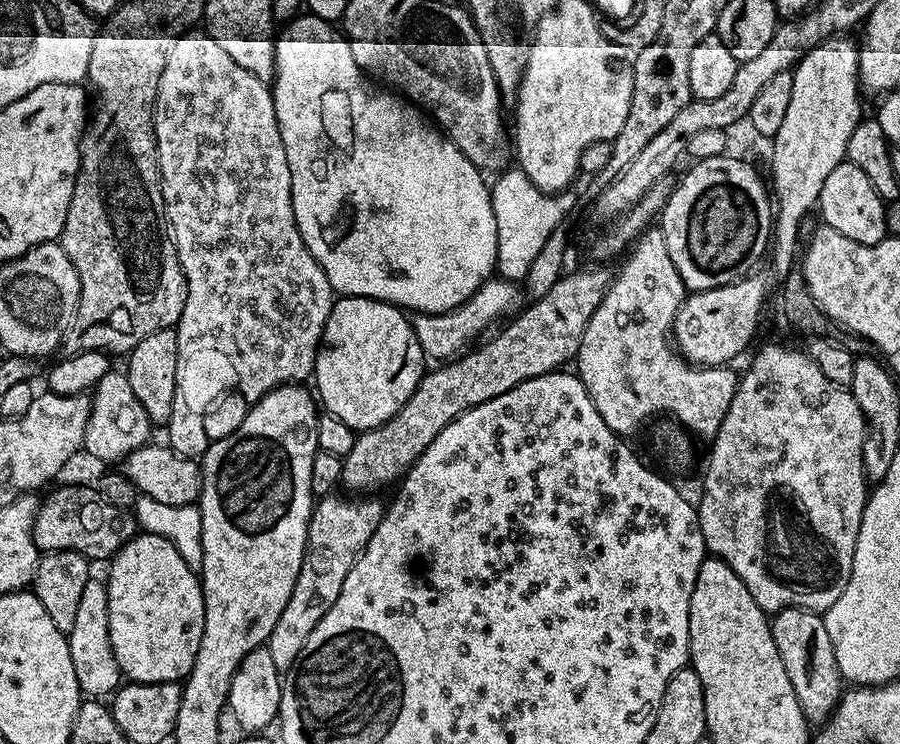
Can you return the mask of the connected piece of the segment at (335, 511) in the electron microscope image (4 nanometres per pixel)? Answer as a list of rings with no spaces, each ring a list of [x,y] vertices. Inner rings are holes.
[[[340,495],[323,497],[313,507],[308,523],[308,546],[290,594],[290,602],[286,602],[286,610],[282,610],[278,622],[274,622],[274,630],[268,635],[266,646],[270,650],[270,659],[281,674],[292,669],[302,646],[306,646],[306,638],[314,634],[314,626],[318,626],[326,610],[334,606],[342,590],[342,582],[346,582],[346,574],[350,574],[354,562],[370,542],[378,522],[384,516],[385,505],[372,500],[376,498]]]

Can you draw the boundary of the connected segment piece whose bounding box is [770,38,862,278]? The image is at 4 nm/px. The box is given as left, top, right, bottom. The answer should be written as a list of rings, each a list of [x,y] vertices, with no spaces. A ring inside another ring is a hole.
[[[833,38],[831,40],[825,40],[824,43],[819,44],[817,48],[811,48],[809,52],[805,56],[803,56],[800,61],[796,64],[795,68],[791,69],[792,77],[794,78],[794,90],[790,90],[790,106],[786,110],[786,119],[782,121],[782,126],[778,126],[778,134],[776,136],[771,137],[770,144],[772,144],[772,184],[770,180],[770,188],[774,193],[774,219],[772,222],[772,235],[770,237],[770,260],[772,256],[772,272],[777,278],[783,278],[788,275],[789,272],[793,271],[794,264],[792,264],[792,259],[797,259],[798,256],[798,248],[796,252],[796,246],[801,245],[802,240],[799,240],[800,236],[800,226],[802,224],[802,220],[807,216],[808,211],[815,209],[820,202],[820,195],[822,194],[822,186],[826,186],[826,178],[830,178],[830,170],[834,170],[834,166],[838,166],[839,164],[845,163],[846,157],[848,155],[848,143],[850,142],[850,134],[854,134],[854,130],[856,129],[857,124],[860,123],[862,119],[862,113],[860,113],[860,92],[862,93],[862,85],[858,79],[860,75],[860,50],[855,39],[853,40],[844,40],[848,38]]]

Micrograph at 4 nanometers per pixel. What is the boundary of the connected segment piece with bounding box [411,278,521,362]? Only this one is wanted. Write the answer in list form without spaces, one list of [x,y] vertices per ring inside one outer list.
[[[489,278],[465,304],[459,304],[454,310],[450,310],[449,312],[426,312],[411,317],[414,334],[422,346],[425,357],[427,357],[429,361],[451,361],[453,357],[463,353],[465,349],[471,345],[468,343],[470,343],[475,336],[481,335],[480,337],[483,337],[485,335],[483,332],[486,331],[495,320],[501,319],[500,321],[503,321],[505,317],[515,313],[517,309],[521,307],[520,292],[508,281],[511,279],[496,279],[497,278]]]

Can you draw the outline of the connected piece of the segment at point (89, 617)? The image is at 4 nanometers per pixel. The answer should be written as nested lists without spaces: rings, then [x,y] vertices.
[[[89,578],[82,589],[82,598],[78,601],[74,626],[70,626],[66,634],[70,646],[70,662],[74,666],[74,678],[78,678],[80,691],[88,698],[111,697],[122,684],[122,673],[110,646],[109,624],[110,602],[107,583],[103,579]]]

